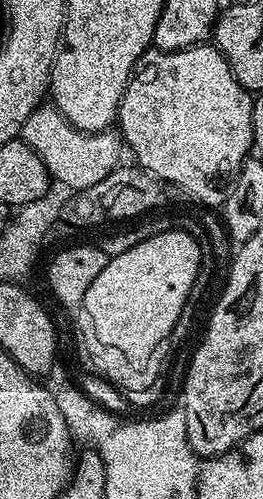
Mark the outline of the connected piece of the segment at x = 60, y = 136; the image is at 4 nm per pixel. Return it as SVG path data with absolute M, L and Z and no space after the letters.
M51 103L40 104L39 108L29 115L29 119L25 119L21 140L33 147L33 151L37 151L52 182L59 184L60 181L67 191L93 187L93 183L101 183L105 175L120 168L122 161L119 160L122 159L123 153L125 157L125 145L118 132L83 133L70 125L65 115L61 115Z

